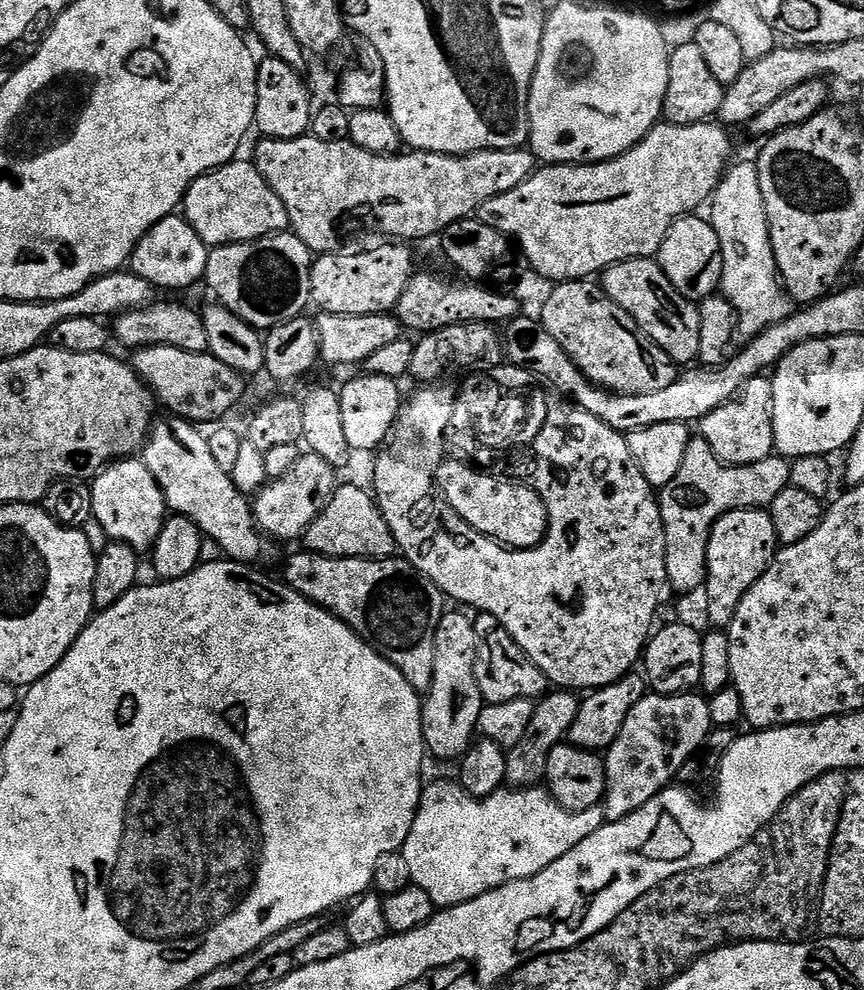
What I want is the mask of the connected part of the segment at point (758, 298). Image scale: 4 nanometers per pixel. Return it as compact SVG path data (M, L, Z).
M755 163L740 164L737 168L732 166L725 171L719 186L712 193L711 208L710 223L712 229L718 234L718 242L722 250L722 262L724 263L724 269L720 275L722 295L734 306L739 335L744 336L745 341L749 341L756 337L759 332L764 332L787 319L794 311L793 301L785 292L780 274L776 271L776 259L768 229L766 202L762 198L762 186L758 182L758 170Z

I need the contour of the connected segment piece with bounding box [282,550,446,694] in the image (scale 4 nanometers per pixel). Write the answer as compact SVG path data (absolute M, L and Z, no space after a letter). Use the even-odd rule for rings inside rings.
M299 550L288 560L288 565L284 568L283 583L287 584L298 594L302 594L311 604L317 604L320 608L324 608L327 612L333 612L350 630L354 630L361 636L364 641L377 652L382 658L386 658L386 662L390 662L398 671L404 675L406 682L410 682L410 686L415 692L427 694L430 686L434 682L434 638L438 630L438 622L444 616L446 611L446 597L440 591L440 587L430 579L429 576L423 576L415 566L408 560L403 558L389 558L387 560L362 560L360 558L334 558L333 556L323 556L317 552L307 550Z

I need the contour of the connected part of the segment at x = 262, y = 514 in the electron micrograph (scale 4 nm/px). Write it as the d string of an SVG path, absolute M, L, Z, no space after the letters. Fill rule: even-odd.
M311 454L301 455L290 474L286 474L281 480L268 482L255 497L254 515L260 531L271 539L273 536L276 540L299 541L304 531L318 518L320 509L325 508L336 493L336 476L337 469L332 468L324 458Z

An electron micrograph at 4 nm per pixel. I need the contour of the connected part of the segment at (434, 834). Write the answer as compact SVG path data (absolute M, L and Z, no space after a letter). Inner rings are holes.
M458 782L452 784L432 784L423 789L420 793L420 808L416 812L416 817L412 823L410 834L406 838L402 849L402 857L404 856L404 864L408 867L408 880L413 884L417 884L422 890L426 890L426 894L430 894L430 902L436 904L437 909L443 910L453 908L459 904L470 902L474 898L478 898L482 894L486 894L490 890L500 888L503 884L509 884L515 880L525 880L534 874L538 874L542 870L546 870L554 862L558 862L558 858L562 858L562 854L566 854L570 850L574 850L574 846L578 846L578 842L582 842L586 838L590 838L590 834L594 834L606 823L603 807L591 808L582 812L571 812L566 810L558 803L548 791L547 787L537 786L535 788L517 788L515 790L501 790L492 796L479 797L472 796Z

